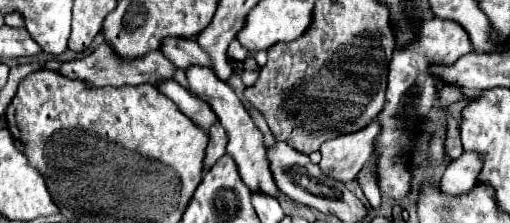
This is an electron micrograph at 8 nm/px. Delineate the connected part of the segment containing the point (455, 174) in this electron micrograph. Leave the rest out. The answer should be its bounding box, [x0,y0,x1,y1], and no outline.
[441,152,481,194]

